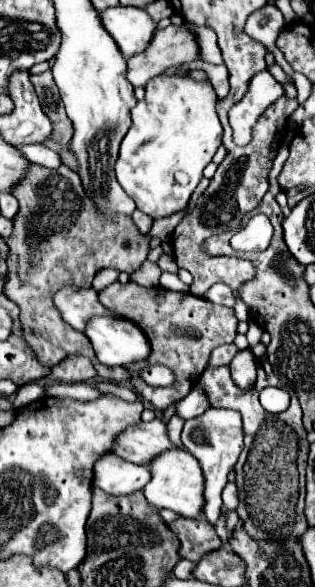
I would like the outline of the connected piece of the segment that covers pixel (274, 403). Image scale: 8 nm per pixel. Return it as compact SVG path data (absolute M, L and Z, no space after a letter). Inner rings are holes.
M269 387L269 389L262 390L259 399L264 409L272 414L285 411L290 404L289 393L282 388L276 387Z

